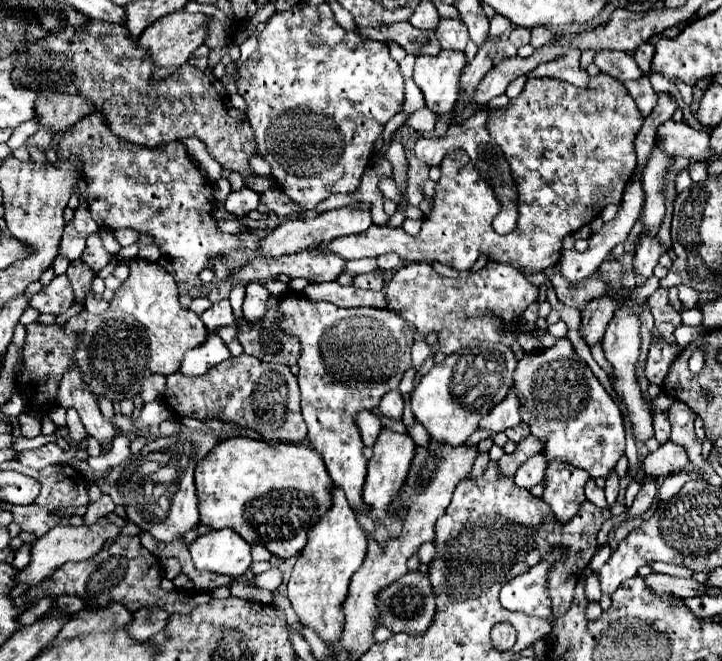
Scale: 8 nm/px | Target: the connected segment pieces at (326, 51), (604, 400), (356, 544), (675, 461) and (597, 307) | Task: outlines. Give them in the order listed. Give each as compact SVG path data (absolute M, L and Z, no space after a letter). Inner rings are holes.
M321 3L317 7L315 5L307 5L307 7L297 7L295 5L289 11L275 13L267 21L267 29L263 33L259 33L257 39L259 39L261 61L257 65L237 63L239 65L237 89L239 89L239 95L247 103L247 119L249 119L249 125L253 127L253 133L255 133L255 139L257 139L257 155L261 155L271 165L271 177L277 181L277 185L283 189L283 193L287 197L291 197L293 201L297 201L299 205L303 205L305 209L313 209L319 201L323 201L331 193L353 193L359 187L361 175L363 175L363 171L369 165L369 159L373 155L375 139L381 135L385 123L397 111L401 111L401 103L403 103L403 75L399 73L397 61L391 59L389 49L387 49L385 43L373 41L373 39L361 39L361 35L357 35L353 31L345 31L335 21L335 15L333 15L333 11L331 11L331 7L327 3Z
M563 337L563 339L557 339L557 343L555 343L553 347L549 347L549 349L541 349L541 351L535 351L535 353L527 353L527 355L519 361L519 365L517 365L517 369L515 369L515 375L513 375L513 381L515 381L515 385L517 385L519 399L521 399L521 419L523 419L525 423L529 423L529 429L531 429L533 435L537 435L541 441L545 441L543 453L547 455L547 459L549 459L549 461L561 459L561 461L565 461L565 463L573 463L575 467L581 467L581 469L589 471L589 475L595 477L595 479L597 479L597 477L607 477L609 471L615 467L617 459L619 459L619 457L623 455L623 451L625 451L623 417L621 417L621 411L619 411L617 403L615 403L615 401L609 397L609 393L603 389L603 385L601 385L599 379L593 375L593 371L589 369L589 365L587 365L583 359L579 359L579 355L577 355L573 343L571 343L567 337Z
M339 487L333 489L333 505L329 509L329 515L325 515L325 519L311 527L307 537L309 541L303 547L287 583L289 601L301 625L313 629L329 645L341 639L343 603L349 591L349 581L353 573L361 567L367 553L365 531L359 527L355 513Z
M665 443L655 453L649 453L643 459L641 467L643 467L645 477L667 477L667 475L683 471L687 463L689 459L681 445Z
M609 295L593 299L585 307L581 319L581 335L587 345L595 345L605 335L605 327L609 325L609 319L613 319L613 311L617 311L617 301L609 299Z

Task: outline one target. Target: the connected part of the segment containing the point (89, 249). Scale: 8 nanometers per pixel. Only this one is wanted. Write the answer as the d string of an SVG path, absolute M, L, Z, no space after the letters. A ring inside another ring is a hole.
M93 233L93 235L87 237L87 247L85 247L81 259L97 273L97 271L101 271L107 263L113 261L113 255L105 251L105 247L103 247L103 243L101 243L101 237L99 237L97 233Z

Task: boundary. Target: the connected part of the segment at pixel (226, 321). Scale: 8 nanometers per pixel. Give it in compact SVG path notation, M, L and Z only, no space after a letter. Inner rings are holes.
M223 299L223 301L219 301L219 303L213 303L213 305L201 315L201 319L203 319L209 335L217 333L217 329L223 327L223 325L231 325L231 323L235 321L235 317L233 317L229 299Z

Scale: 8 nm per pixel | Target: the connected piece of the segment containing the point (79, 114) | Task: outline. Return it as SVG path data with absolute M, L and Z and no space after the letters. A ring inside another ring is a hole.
M39 95L35 111L41 125L47 125L57 133L89 115L93 111L93 103L89 103L89 97L85 95L49 95L49 99Z

